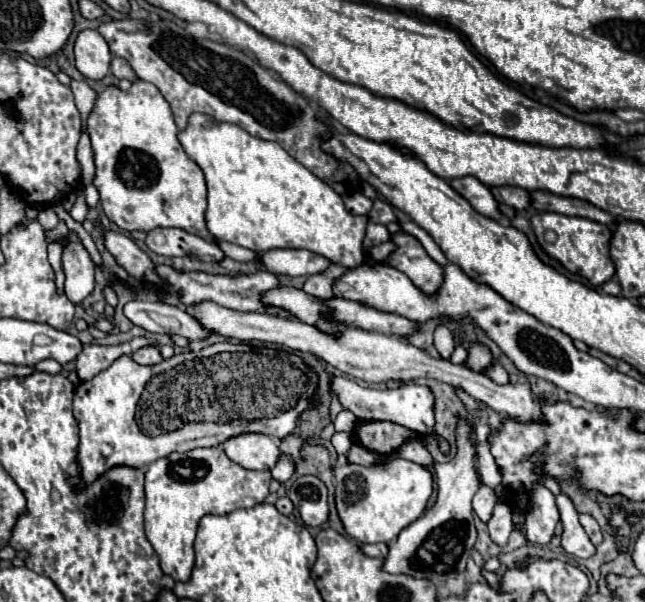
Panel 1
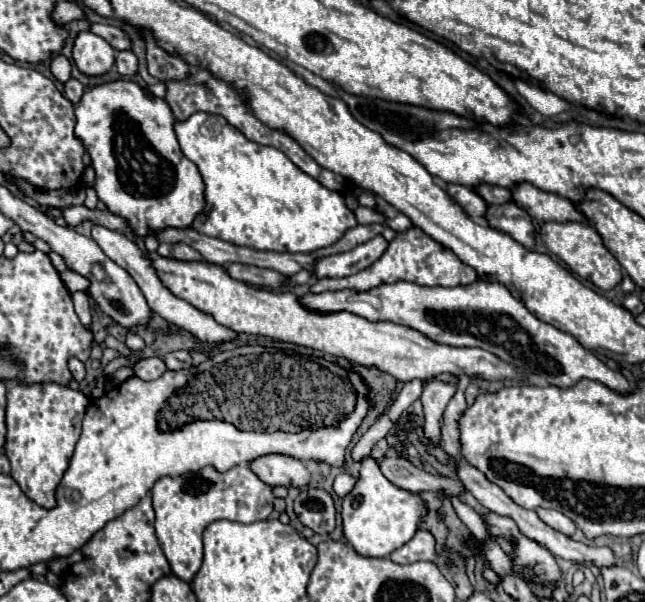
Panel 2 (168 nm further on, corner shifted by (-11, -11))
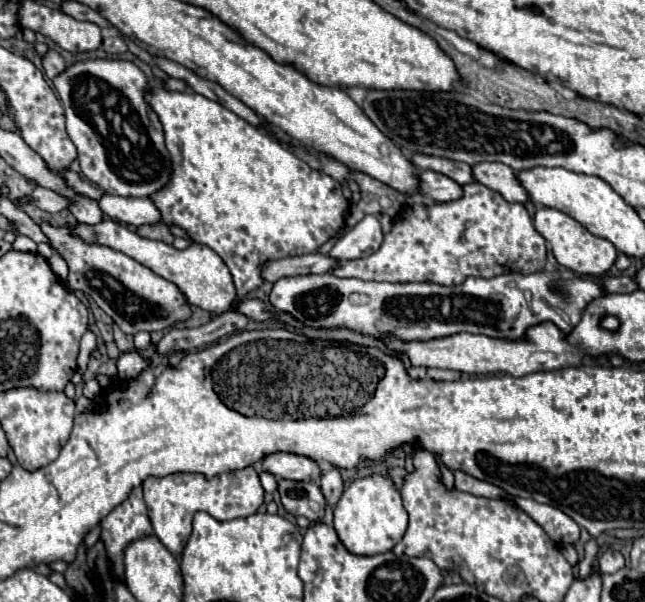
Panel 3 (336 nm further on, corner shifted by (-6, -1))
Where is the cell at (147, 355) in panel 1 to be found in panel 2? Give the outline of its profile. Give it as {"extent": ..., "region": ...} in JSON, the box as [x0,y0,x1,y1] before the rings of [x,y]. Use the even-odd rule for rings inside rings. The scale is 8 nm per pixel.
{"extent":[134,357,166,381],"region":[[[148,357],[148,359],[140,359],[136,365],[134,365],[134,375],[144,379],[144,381],[150,381],[150,379],[158,379],[162,373],[166,371],[166,365],[160,357]]]}

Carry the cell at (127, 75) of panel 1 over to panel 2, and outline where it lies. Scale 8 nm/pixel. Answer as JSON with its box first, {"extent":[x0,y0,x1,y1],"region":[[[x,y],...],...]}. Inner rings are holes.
{"extent":[116,49,138,75],"region":[[[130,49],[118,51],[118,55],[116,55],[116,69],[118,69],[120,75],[134,75],[136,69],[138,69],[136,55]]]}

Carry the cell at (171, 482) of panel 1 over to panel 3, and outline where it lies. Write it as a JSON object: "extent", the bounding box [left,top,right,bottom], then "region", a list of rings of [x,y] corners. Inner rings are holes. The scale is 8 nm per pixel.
{"extent":[143,465,263,555],"region":[[[253,465],[229,473],[219,473],[211,479],[201,473],[175,473],[163,479],[149,477],[143,481],[143,493],[148,516],[157,539],[175,555],[183,553],[183,547],[191,535],[191,519],[197,511],[207,511],[215,519],[237,519],[249,517],[263,505],[263,487],[259,485],[259,473]]]}

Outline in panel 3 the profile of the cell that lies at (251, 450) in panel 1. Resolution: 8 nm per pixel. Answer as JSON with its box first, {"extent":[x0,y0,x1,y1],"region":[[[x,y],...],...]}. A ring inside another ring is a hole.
{"extent":[261,453,321,481],"region":[[[271,453],[263,457],[261,461],[263,471],[281,477],[281,479],[293,479],[293,481],[315,481],[321,471],[315,461],[295,455],[295,453]]]}

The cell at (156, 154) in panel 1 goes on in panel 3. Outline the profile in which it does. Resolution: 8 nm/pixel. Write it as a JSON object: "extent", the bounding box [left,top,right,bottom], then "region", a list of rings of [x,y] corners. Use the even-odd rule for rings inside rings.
{"extent":[53,59,171,197],"region":[[[95,59],[95,61],[83,61],[83,63],[75,63],[75,65],[69,65],[61,75],[57,75],[53,79],[53,85],[55,89],[59,91],[59,99],[63,103],[63,109],[65,109],[65,117],[67,117],[67,133],[71,137],[71,141],[75,143],[77,147],[77,153],[79,153],[79,165],[81,165],[81,171],[83,175],[95,183],[99,189],[103,189],[105,193],[111,193],[111,195],[121,195],[121,197],[151,197],[151,193],[157,193],[159,189],[163,189],[163,185],[167,185],[167,181],[171,179],[171,155],[167,153],[167,147],[165,147],[165,141],[163,141],[163,125],[159,125],[159,117],[155,117],[155,111],[151,109],[151,105],[147,105],[147,99],[145,95],[149,93],[149,81],[145,77],[145,73],[141,69],[137,69],[133,63],[129,61],[121,61],[121,59]]]}

